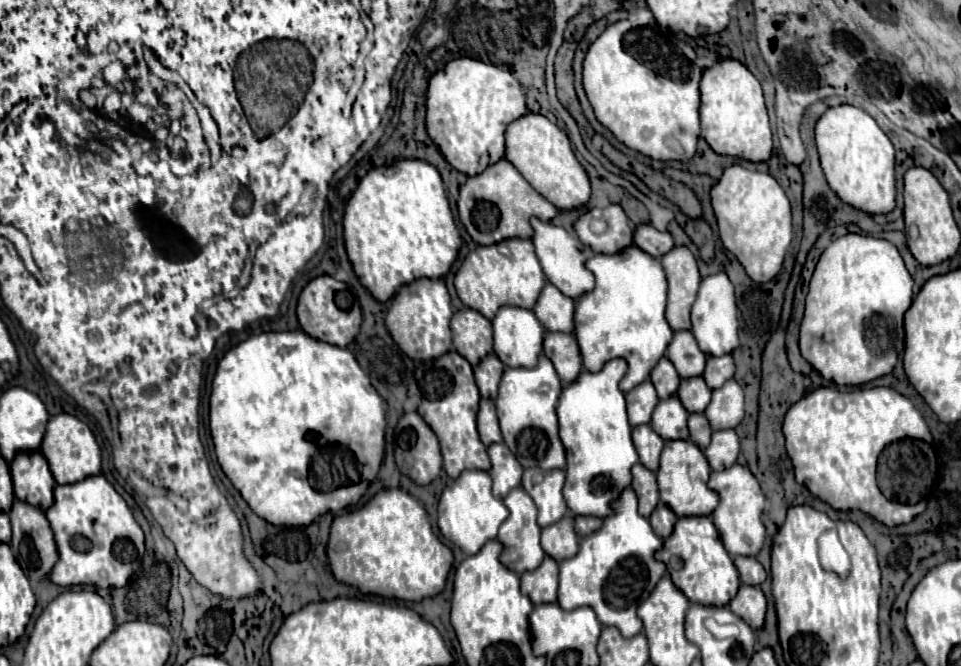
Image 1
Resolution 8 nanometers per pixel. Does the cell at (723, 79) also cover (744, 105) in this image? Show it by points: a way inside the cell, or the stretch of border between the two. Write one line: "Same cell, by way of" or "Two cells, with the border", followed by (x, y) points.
Same cell, by way of (729, 105)

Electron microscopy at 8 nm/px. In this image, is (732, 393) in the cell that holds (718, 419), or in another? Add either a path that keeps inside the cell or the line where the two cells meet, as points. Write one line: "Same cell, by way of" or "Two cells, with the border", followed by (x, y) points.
Same cell, by way of (732, 412)

